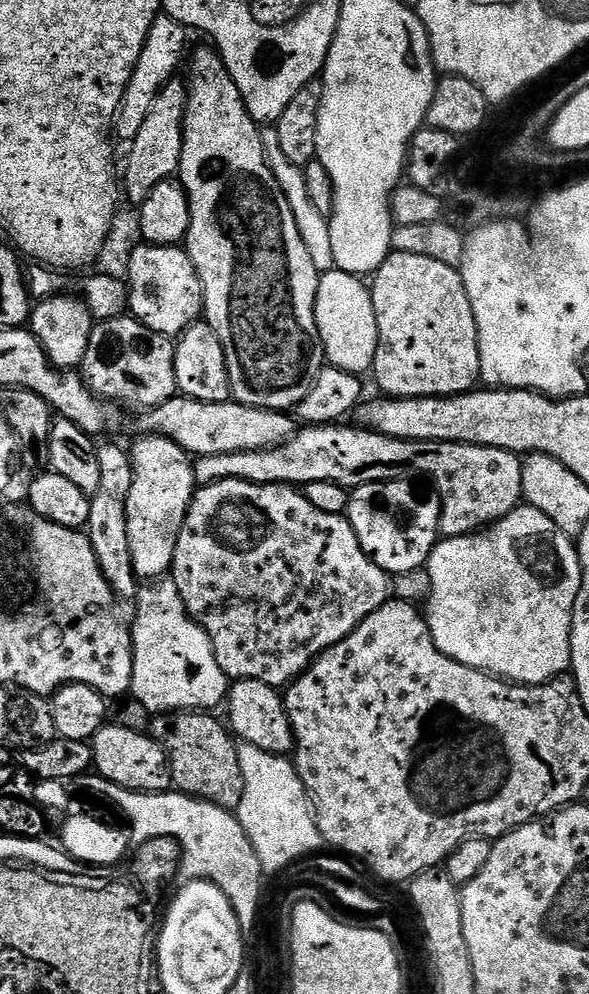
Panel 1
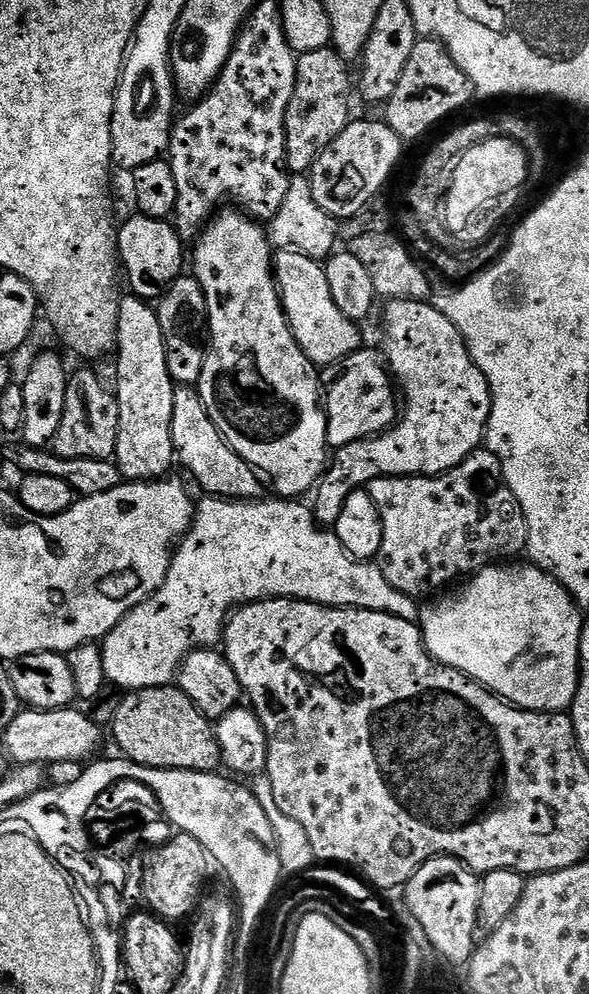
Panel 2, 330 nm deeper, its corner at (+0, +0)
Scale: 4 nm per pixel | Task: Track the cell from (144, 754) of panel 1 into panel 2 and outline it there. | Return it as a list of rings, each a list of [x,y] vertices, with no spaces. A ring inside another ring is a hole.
[[[69,706],[66,708],[59,708],[58,710],[50,710],[49,712],[38,712],[35,710],[21,710],[21,712],[14,718],[14,722],[10,722],[10,726],[2,733],[2,744],[3,751],[7,752],[9,761],[15,762],[17,765],[22,764],[38,764],[41,766],[49,766],[48,764],[72,764],[75,760],[84,760],[87,761],[89,758],[87,756],[92,756],[96,752],[96,747],[100,744],[100,734],[102,734],[102,728],[96,725],[90,720],[90,718],[83,711],[81,713],[76,706]]]

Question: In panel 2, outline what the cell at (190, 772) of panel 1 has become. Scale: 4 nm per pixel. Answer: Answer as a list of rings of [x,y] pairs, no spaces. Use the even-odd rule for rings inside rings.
[[[178,686],[163,688],[138,688],[123,697],[121,706],[110,725],[123,755],[144,768],[168,768],[172,772],[216,772],[221,767],[220,747],[216,741],[216,730],[210,721],[190,702],[190,698]]]

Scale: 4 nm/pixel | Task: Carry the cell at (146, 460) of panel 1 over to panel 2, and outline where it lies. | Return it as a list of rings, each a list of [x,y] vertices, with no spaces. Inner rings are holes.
[[[131,294],[121,299],[114,356],[117,356],[114,395],[118,402],[115,464],[120,468],[123,479],[128,482],[167,477],[176,456],[176,447],[172,441],[172,419],[177,385],[172,382],[166,362],[162,326],[158,322],[155,307],[149,301]]]

